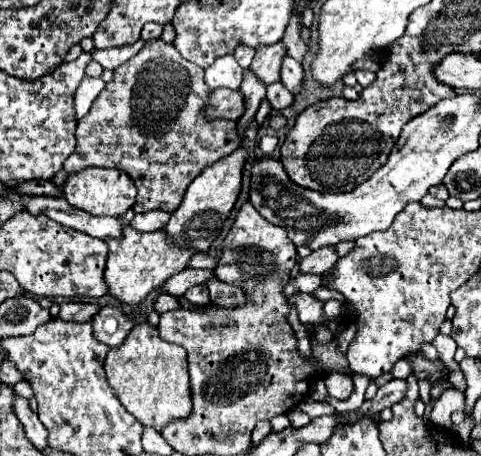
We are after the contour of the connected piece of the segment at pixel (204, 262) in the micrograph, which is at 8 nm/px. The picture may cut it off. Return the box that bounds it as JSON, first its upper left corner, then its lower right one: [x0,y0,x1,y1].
[188,253,216,269]

